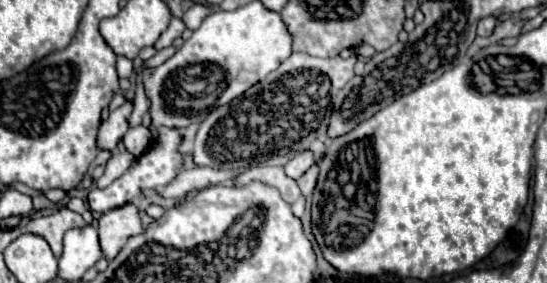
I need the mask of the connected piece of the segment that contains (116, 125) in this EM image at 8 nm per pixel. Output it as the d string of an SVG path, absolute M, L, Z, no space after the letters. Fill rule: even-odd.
M127 99L119 109L115 109L107 121L101 123L99 127L99 147L107 149L107 151L115 151L119 139L123 139L123 135L129 129L129 117L133 111L133 99Z

